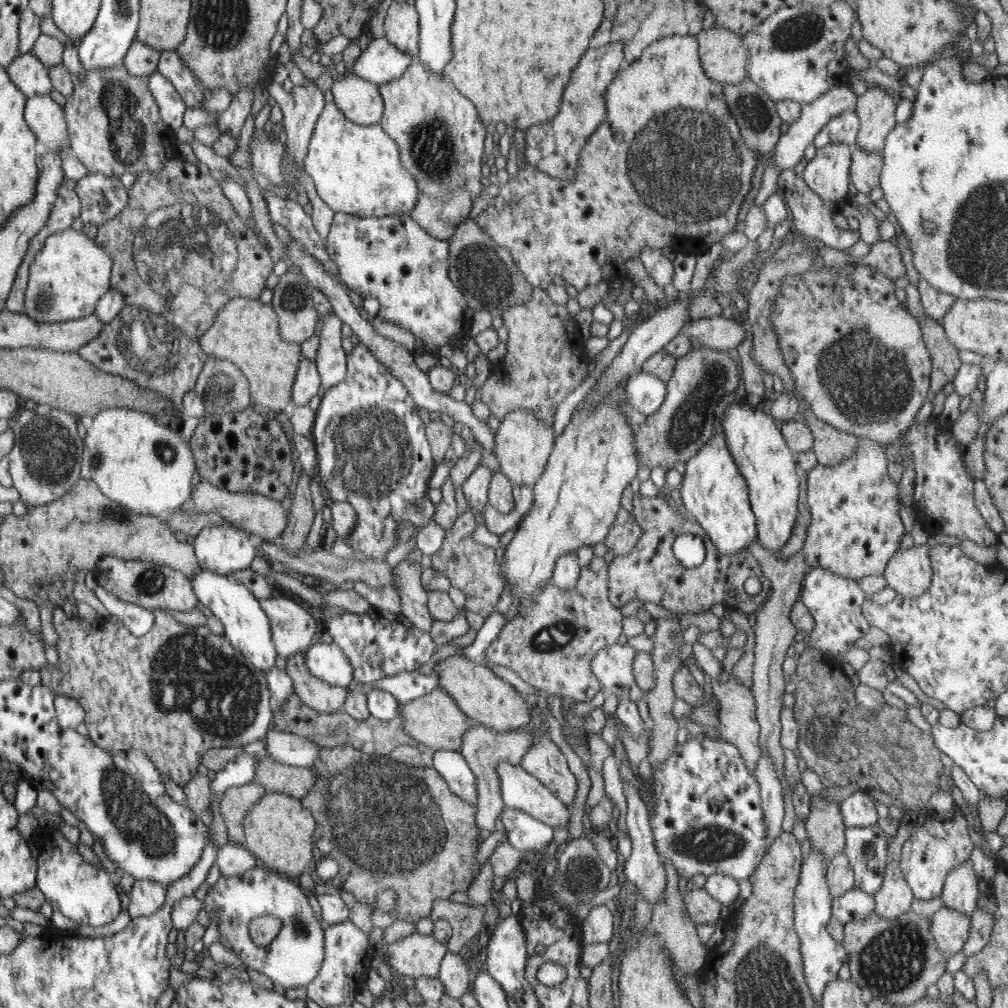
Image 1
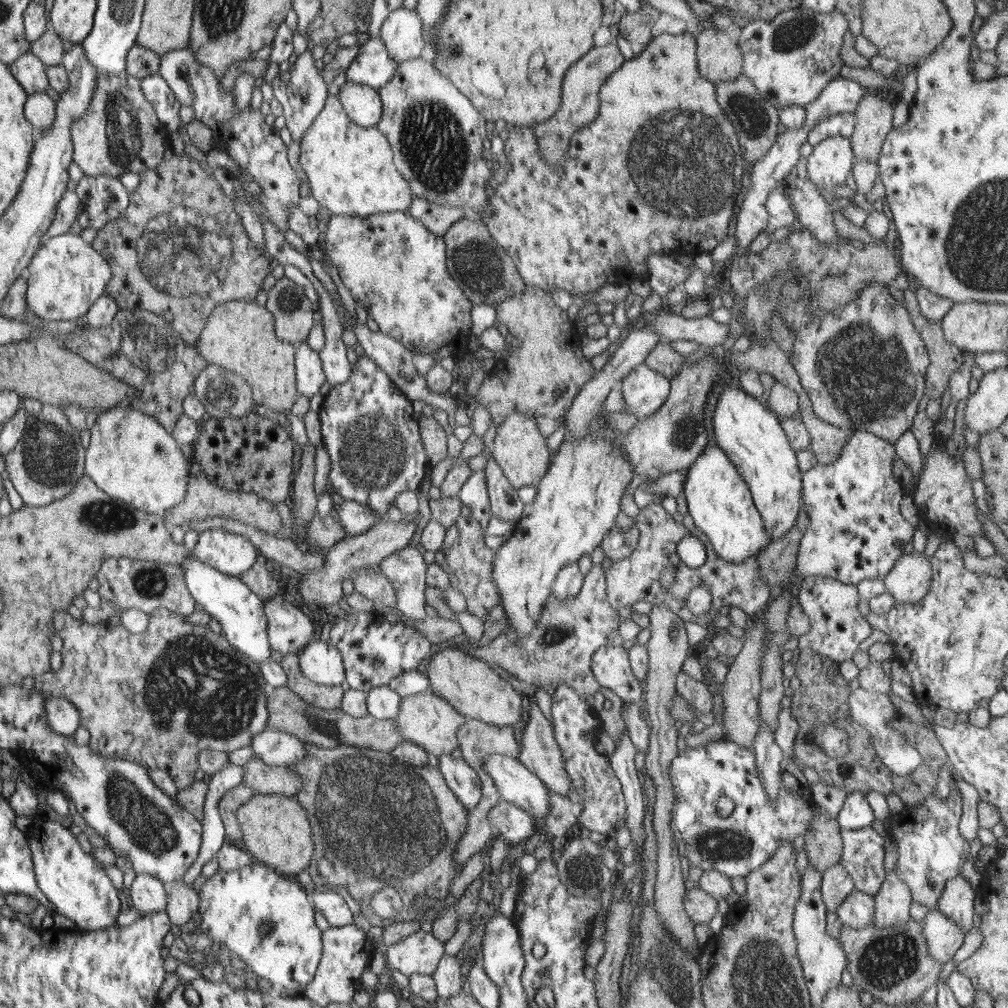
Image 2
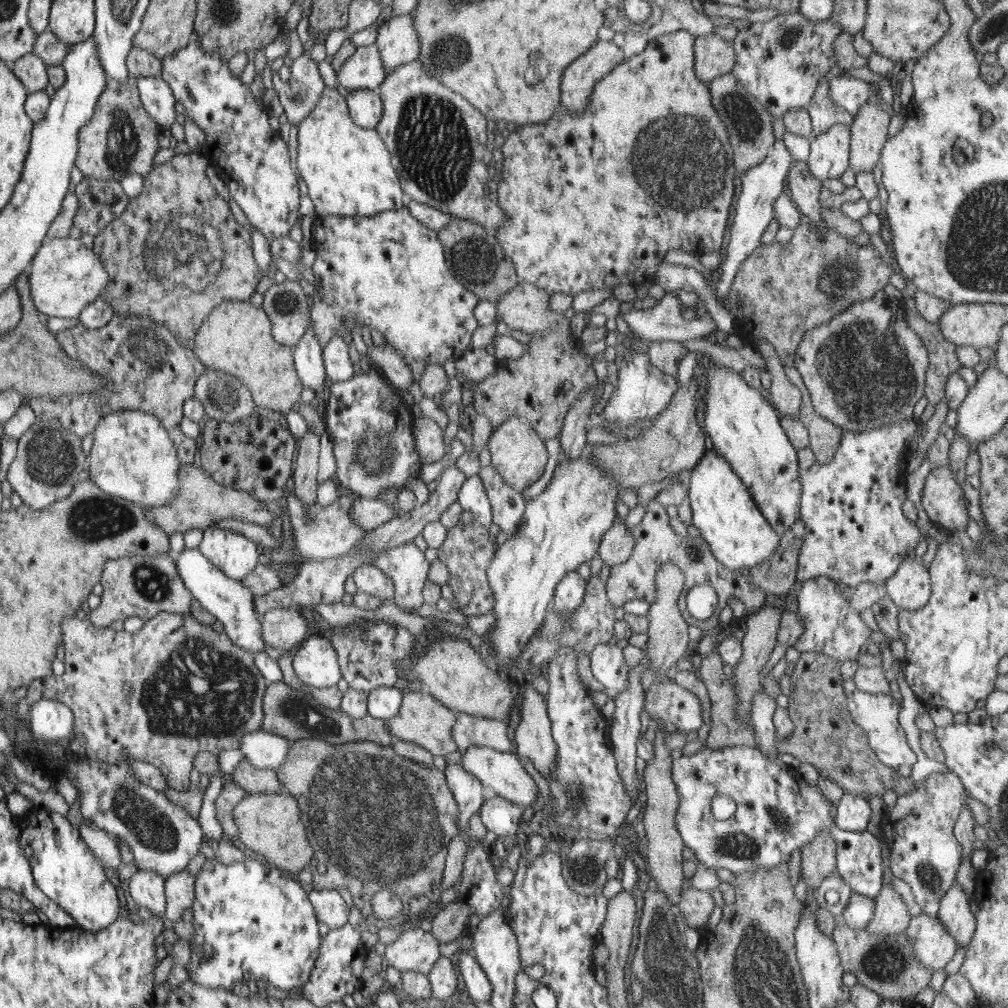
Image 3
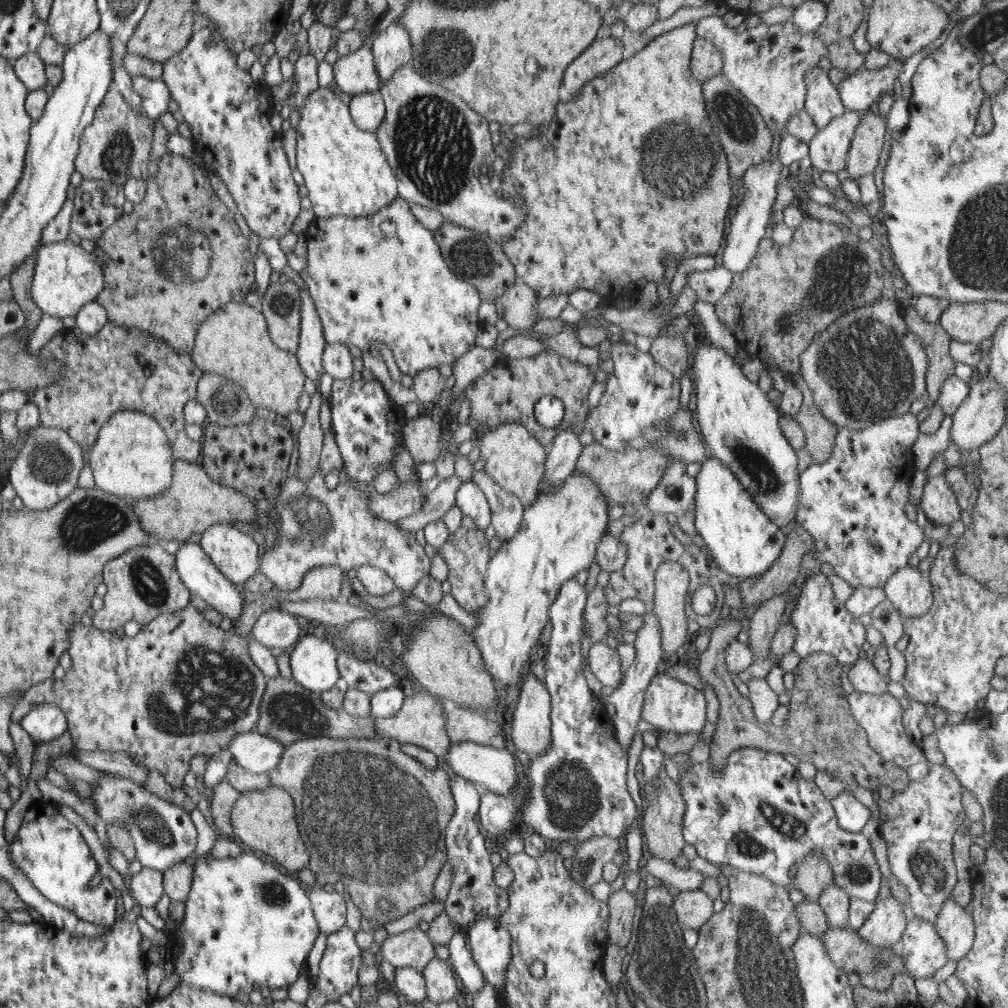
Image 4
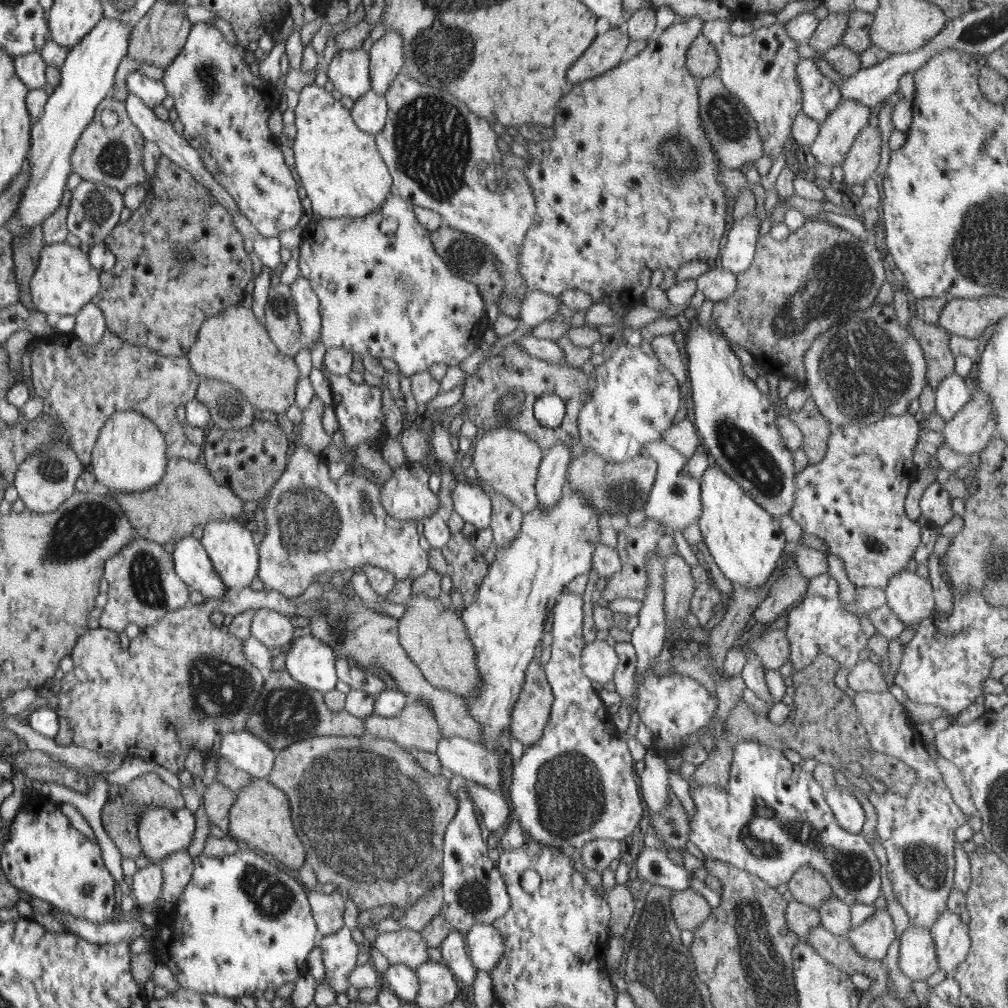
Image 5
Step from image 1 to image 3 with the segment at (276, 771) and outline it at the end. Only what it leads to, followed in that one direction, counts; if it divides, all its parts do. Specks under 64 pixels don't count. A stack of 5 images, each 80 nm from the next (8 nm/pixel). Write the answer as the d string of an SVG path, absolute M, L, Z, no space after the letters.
M244 760L236 766L232 774L232 781L249 794L252 793L282 793L285 790L278 781L276 770L256 769Z

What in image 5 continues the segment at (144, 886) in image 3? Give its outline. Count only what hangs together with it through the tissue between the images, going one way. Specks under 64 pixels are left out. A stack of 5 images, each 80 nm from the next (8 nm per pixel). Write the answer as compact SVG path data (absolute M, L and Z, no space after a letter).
M160 864L139 869L132 878L131 897L137 908L157 902L162 894L163 872Z

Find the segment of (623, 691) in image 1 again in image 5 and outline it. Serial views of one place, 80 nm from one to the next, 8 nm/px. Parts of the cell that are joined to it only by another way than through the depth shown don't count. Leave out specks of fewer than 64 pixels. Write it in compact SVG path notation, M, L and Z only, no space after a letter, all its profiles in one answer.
M596 639L585 645L581 655L582 670L591 681L596 680L602 685L612 682L619 661L613 646Z

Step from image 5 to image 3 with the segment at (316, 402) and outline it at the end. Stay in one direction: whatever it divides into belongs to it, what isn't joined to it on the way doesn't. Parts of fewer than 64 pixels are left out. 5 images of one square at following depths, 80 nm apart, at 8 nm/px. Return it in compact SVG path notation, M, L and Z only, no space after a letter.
M308 430L297 435L297 441L298 456L296 456L296 468L291 479L298 498L306 507L311 507L316 502L317 496L320 437Z

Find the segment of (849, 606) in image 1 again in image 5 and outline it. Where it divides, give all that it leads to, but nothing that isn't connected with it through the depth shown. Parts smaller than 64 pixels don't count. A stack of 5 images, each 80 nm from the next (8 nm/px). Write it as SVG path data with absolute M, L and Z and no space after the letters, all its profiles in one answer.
M829 573L809 579L807 595L798 606L788 610L786 636L788 637L789 661L793 671L806 668L819 655L833 658L843 668L853 668L859 661L860 650L868 646L868 637L862 631L860 619L855 611L844 607L838 597L838 583Z

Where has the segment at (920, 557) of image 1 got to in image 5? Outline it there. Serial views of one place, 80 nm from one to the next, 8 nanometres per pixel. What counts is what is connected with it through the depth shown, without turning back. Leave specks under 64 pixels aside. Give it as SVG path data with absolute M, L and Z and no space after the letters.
M904 569L895 574L885 588L887 605L906 627L928 618L935 610L930 579Z

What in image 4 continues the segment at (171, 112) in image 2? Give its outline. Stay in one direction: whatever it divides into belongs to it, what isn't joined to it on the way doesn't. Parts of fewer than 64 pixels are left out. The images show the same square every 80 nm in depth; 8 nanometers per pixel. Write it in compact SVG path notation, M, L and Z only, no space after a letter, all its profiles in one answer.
M141 76L131 77L134 90L142 97L145 114L154 121L167 110L172 92L166 83L160 79Z

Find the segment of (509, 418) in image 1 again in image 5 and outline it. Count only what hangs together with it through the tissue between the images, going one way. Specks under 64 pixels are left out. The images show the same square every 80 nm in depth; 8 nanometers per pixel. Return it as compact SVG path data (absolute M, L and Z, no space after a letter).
M500 427L489 432L481 432L472 445L472 464L481 482L491 486L498 494L509 498L526 514L538 507L535 493L537 472L543 459L543 450L526 433L511 428Z

